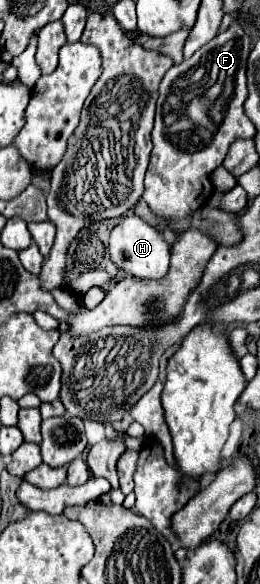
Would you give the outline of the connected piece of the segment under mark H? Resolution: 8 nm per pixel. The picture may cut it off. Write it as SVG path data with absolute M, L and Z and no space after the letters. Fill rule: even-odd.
M134 212L124 216L120 224L114 226L110 234L110 258L112 262L124 270L128 276L138 276L138 278L162 278L168 272L170 264L170 244L166 244L166 238L162 236L162 230L156 226L150 226L144 222L140 216Z

